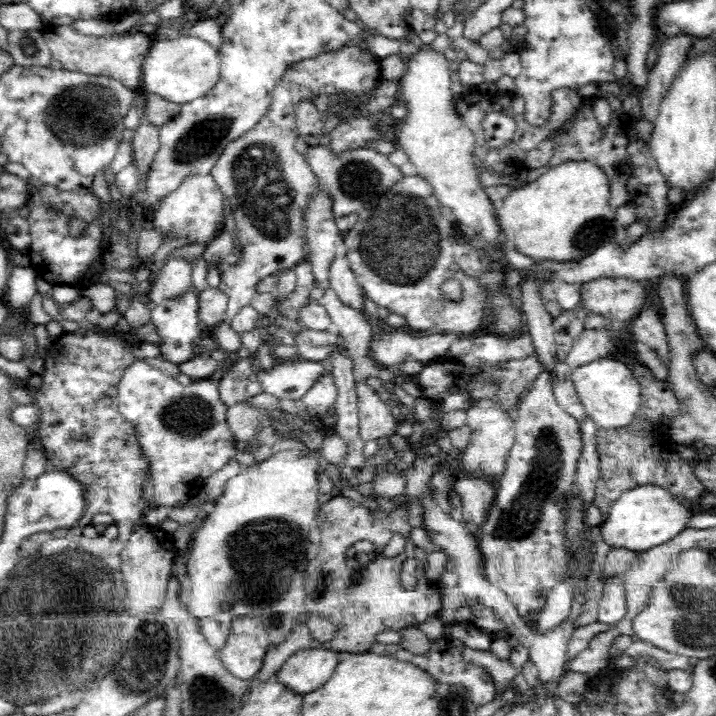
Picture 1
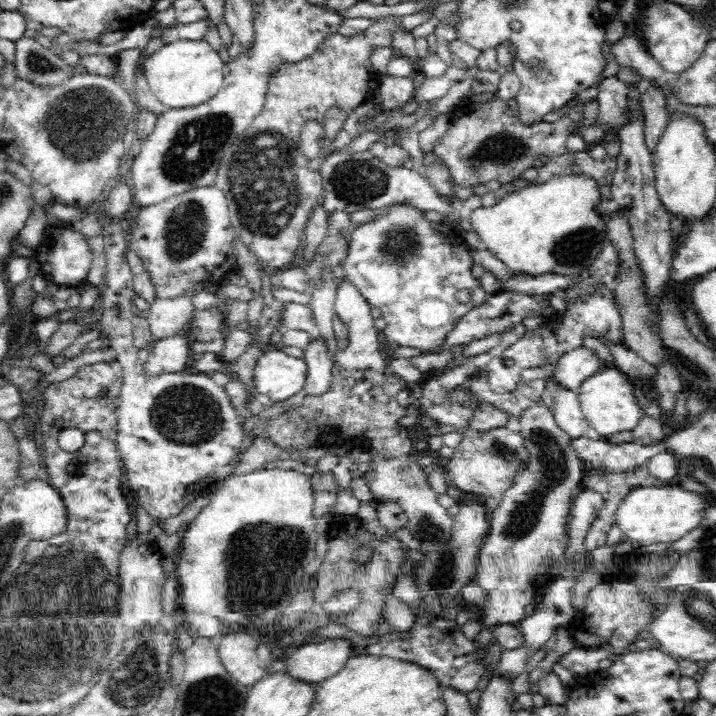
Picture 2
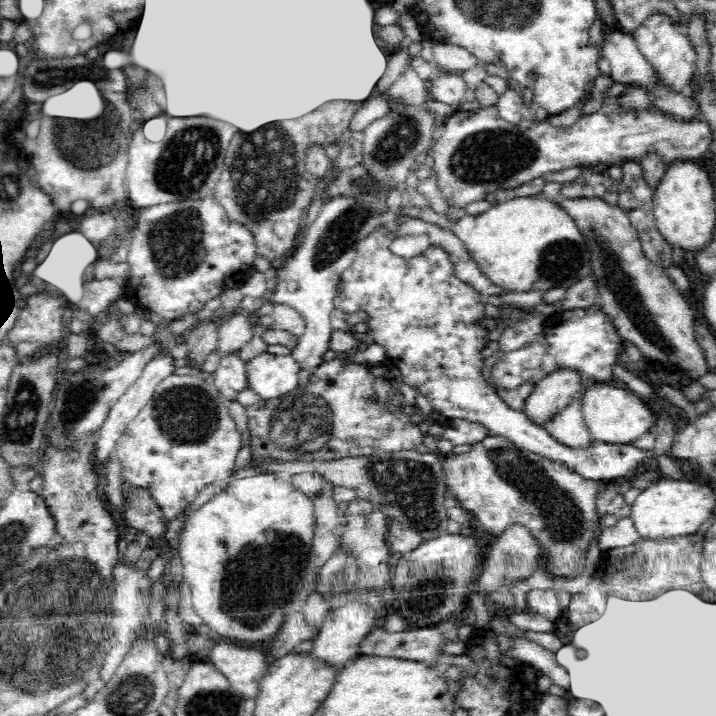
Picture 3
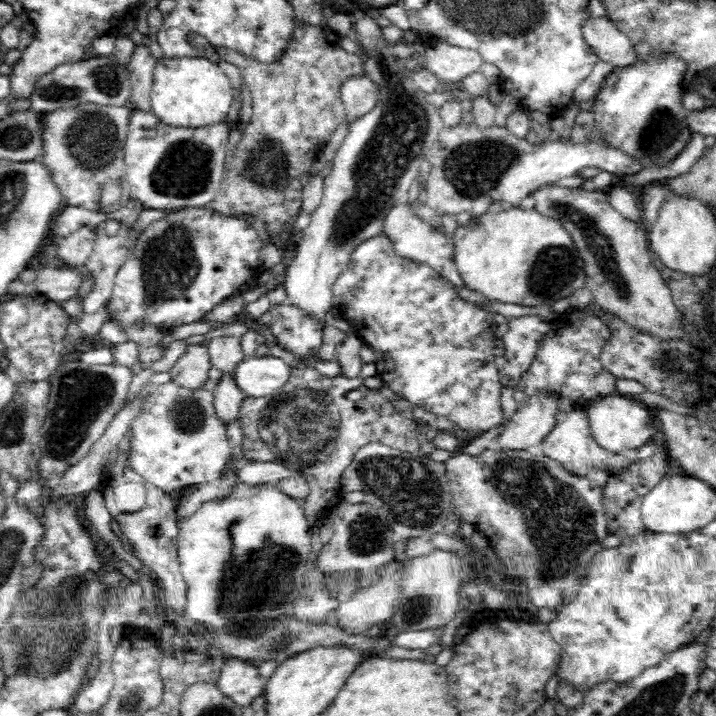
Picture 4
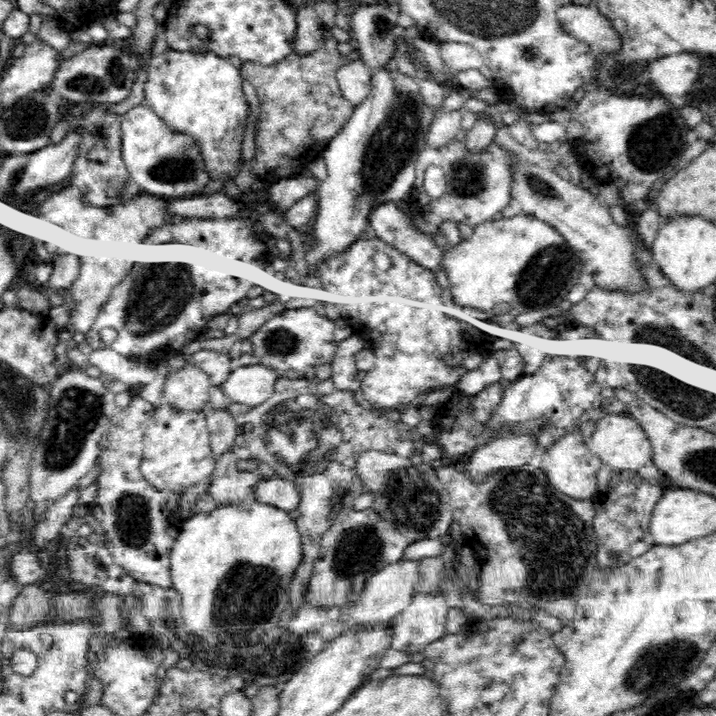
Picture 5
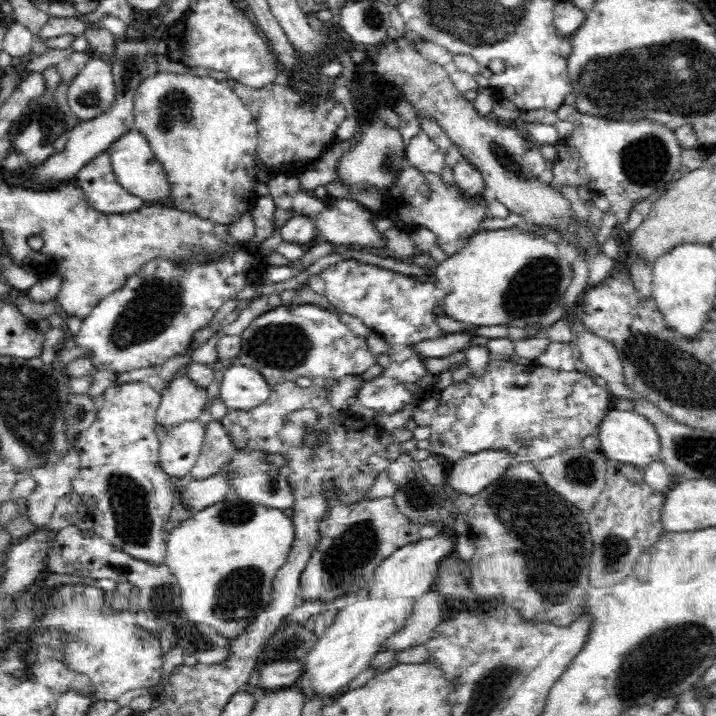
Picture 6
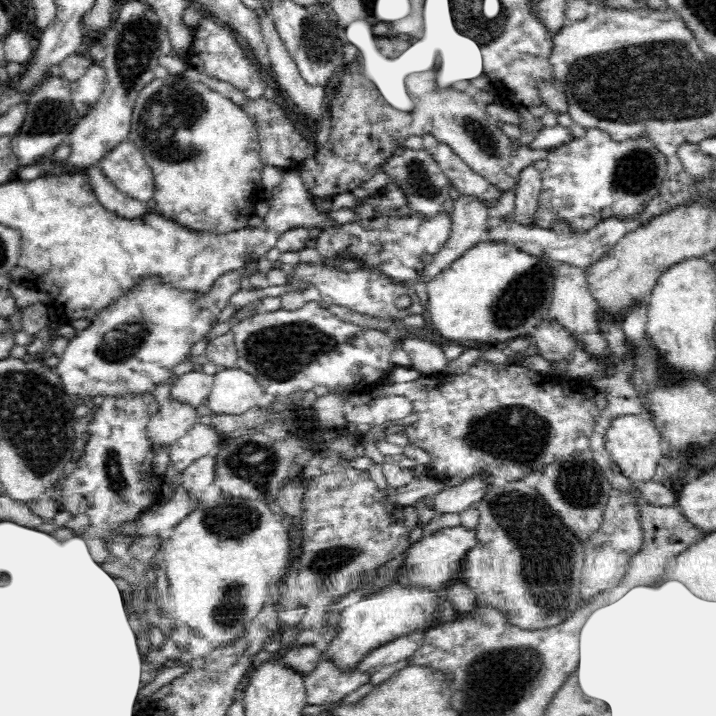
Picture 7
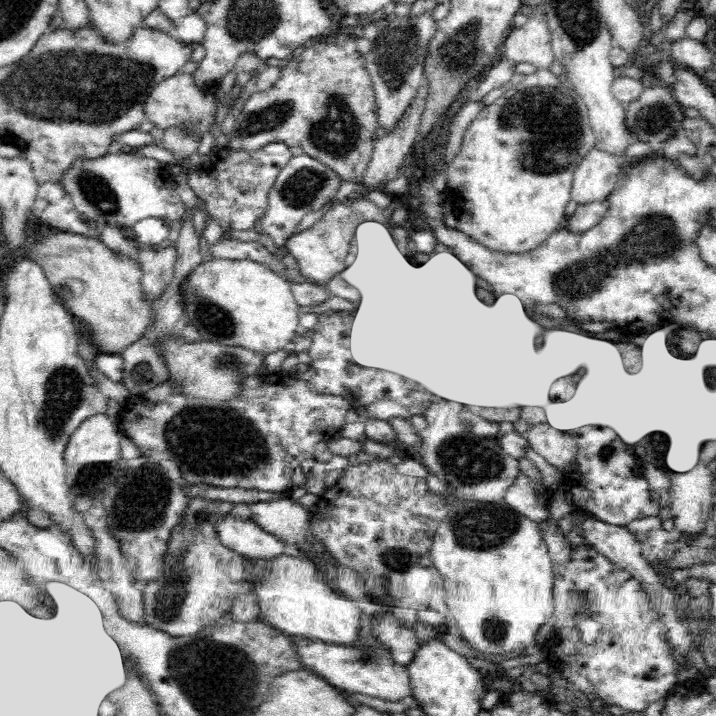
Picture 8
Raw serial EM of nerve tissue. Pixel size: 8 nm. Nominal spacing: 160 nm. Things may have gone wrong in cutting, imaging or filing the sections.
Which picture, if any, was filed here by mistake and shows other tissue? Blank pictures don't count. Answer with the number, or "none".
none

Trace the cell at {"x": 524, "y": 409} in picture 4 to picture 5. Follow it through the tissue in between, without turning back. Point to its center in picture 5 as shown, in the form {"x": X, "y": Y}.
{"x": 512, "y": 451}

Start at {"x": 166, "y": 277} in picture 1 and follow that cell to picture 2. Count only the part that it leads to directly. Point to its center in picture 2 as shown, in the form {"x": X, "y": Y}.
{"x": 170, "y": 317}

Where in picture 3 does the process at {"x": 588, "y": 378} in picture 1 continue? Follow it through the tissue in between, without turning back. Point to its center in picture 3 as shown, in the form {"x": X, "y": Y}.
{"x": 614, "y": 414}

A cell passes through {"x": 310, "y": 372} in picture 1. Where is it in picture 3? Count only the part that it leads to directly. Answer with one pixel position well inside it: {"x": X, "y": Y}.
{"x": 271, "y": 375}

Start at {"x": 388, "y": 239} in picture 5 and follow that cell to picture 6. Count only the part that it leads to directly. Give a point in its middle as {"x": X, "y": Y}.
{"x": 345, "y": 223}

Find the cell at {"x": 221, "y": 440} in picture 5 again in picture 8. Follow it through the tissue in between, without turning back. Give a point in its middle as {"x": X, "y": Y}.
{"x": 628, "y": 666}

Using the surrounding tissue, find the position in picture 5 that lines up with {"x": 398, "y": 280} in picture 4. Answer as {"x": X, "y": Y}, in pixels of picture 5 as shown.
{"x": 398, "y": 278}

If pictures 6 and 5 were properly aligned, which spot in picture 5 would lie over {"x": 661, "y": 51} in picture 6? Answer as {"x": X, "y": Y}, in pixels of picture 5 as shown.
{"x": 661, "y": 49}

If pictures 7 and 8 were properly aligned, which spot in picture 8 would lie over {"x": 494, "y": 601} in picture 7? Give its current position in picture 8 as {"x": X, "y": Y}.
{"x": 221, "y": 601}

